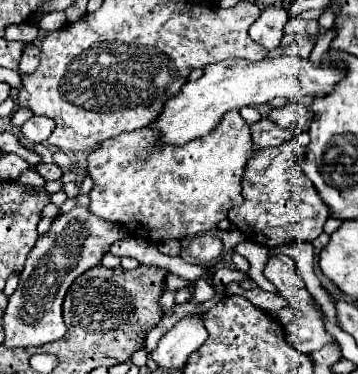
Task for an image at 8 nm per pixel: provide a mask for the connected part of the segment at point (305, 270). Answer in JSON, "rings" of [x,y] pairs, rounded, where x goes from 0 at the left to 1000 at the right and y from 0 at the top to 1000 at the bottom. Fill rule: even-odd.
{"rings":[[[824,647],[785,660],[765,660],[751,666],[751,684],[757,682],[807,682],[821,693],[830,719],[858,767],[863,783],[874,789],[880,802],[897,816],[899,832],[913,848],[916,858],[947,869],[939,850],[939,826],[916,783],[899,770],[885,738],[880,735],[877,701],[877,660],[869,650]]]}

